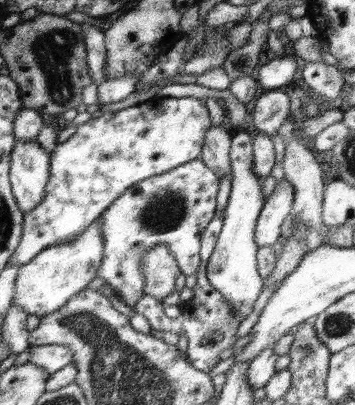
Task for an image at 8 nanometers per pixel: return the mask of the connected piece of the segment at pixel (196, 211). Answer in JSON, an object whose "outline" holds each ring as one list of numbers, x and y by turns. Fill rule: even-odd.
{"outline":[[198,158,166,174,134,184,100,216,104,257,97,276,110,284,121,302,130,308,131,318,127,321,134,330,145,334,151,331,148,321,134,311,138,299,145,294,141,271,144,256,152,248,164,244,174,256,181,273,194,275,201,262,202,234,217,212,218,192,219,178]]}

